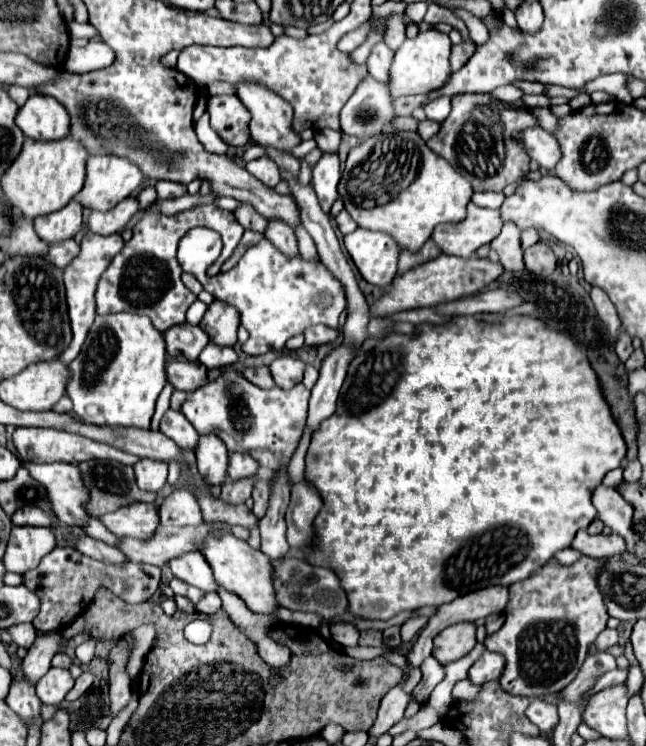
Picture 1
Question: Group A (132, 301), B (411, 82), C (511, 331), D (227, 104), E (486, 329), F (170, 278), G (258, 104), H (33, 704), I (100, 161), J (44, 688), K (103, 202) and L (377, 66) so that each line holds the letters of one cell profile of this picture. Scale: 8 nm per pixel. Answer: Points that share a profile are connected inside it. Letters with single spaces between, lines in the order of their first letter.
A F
B
C E
D
G
H
I K
J
L

